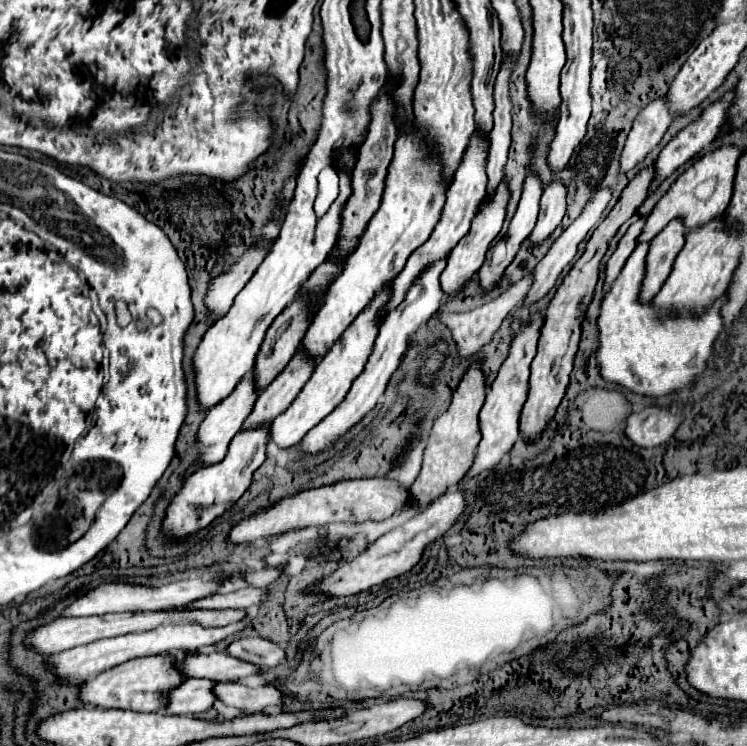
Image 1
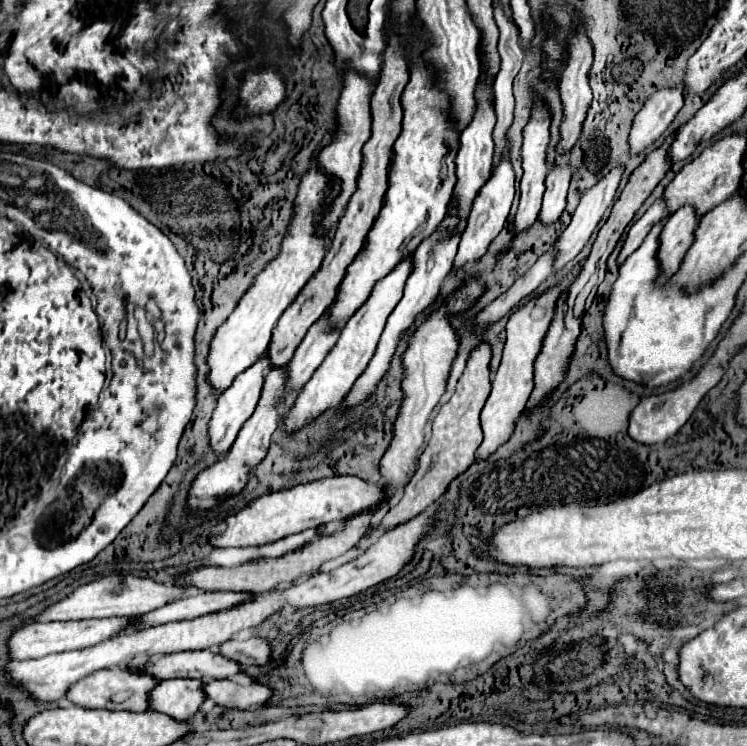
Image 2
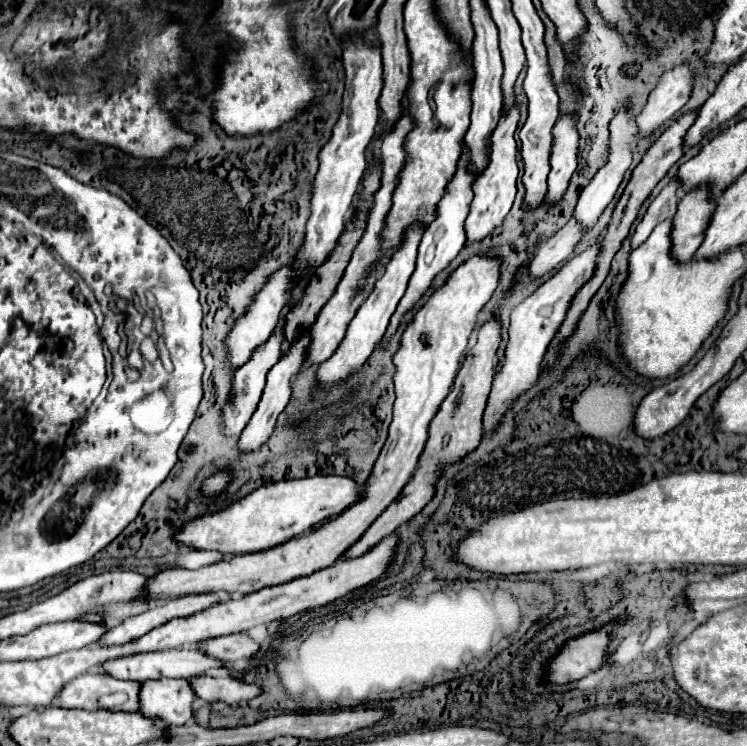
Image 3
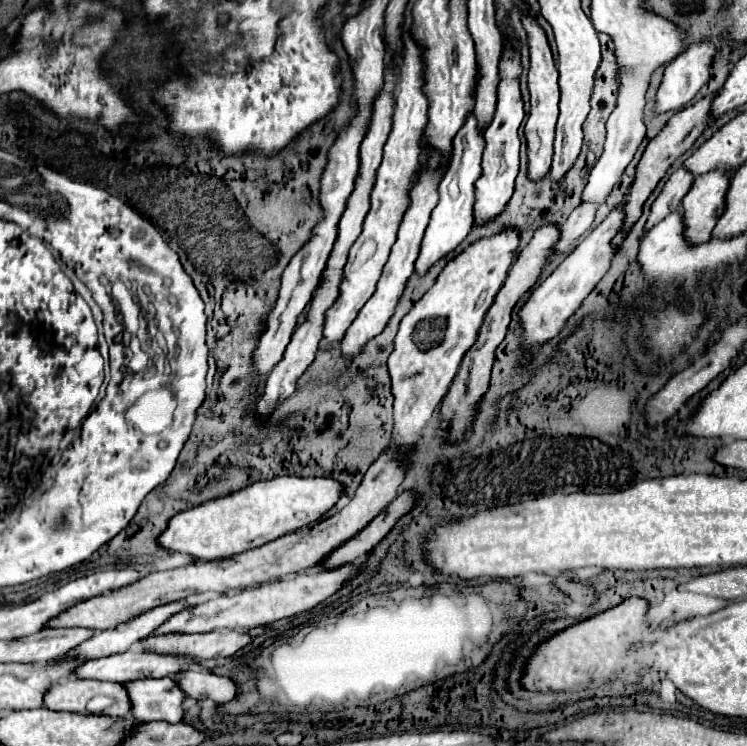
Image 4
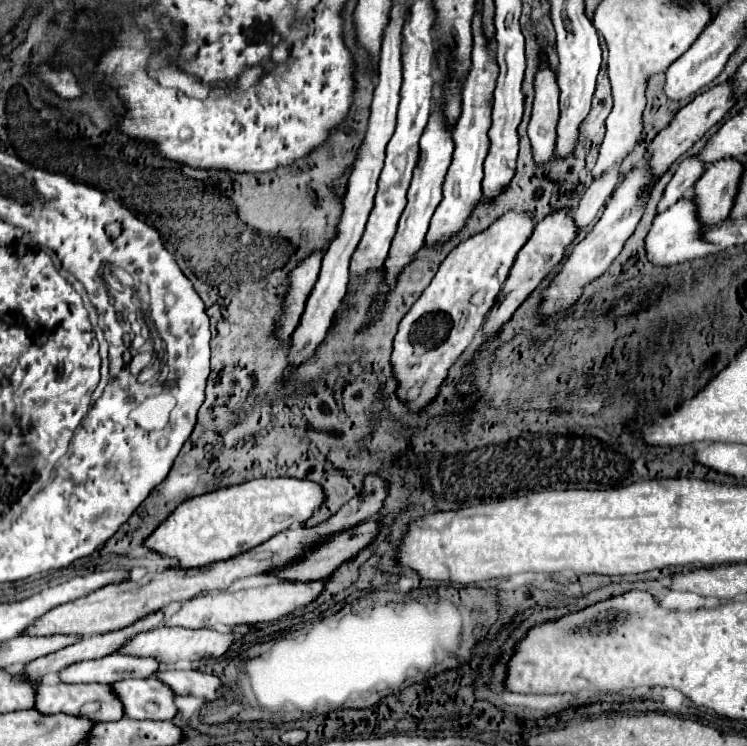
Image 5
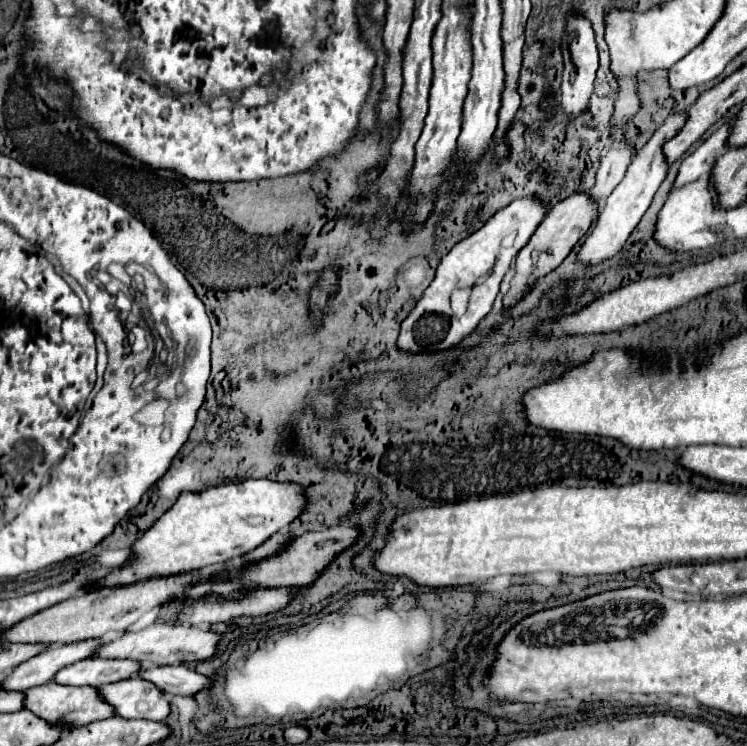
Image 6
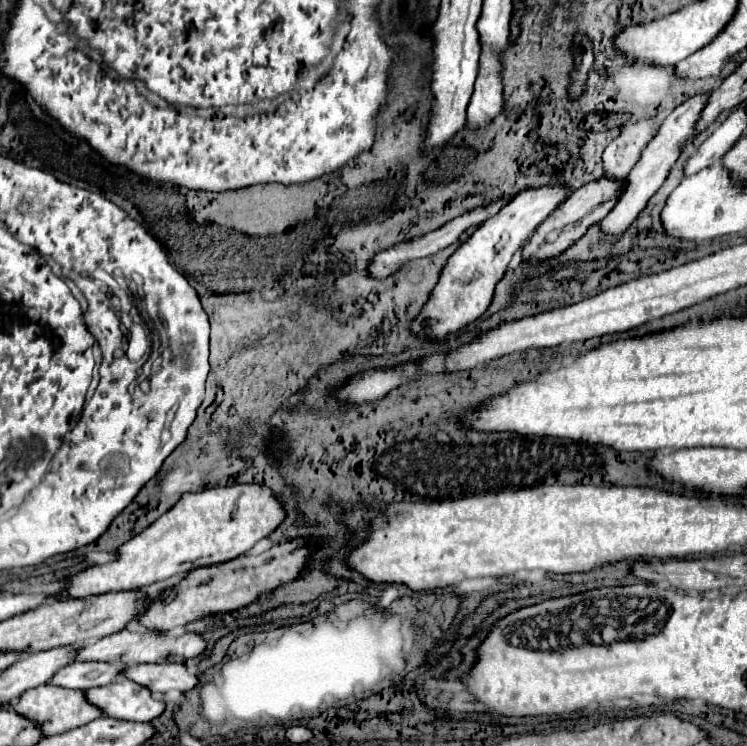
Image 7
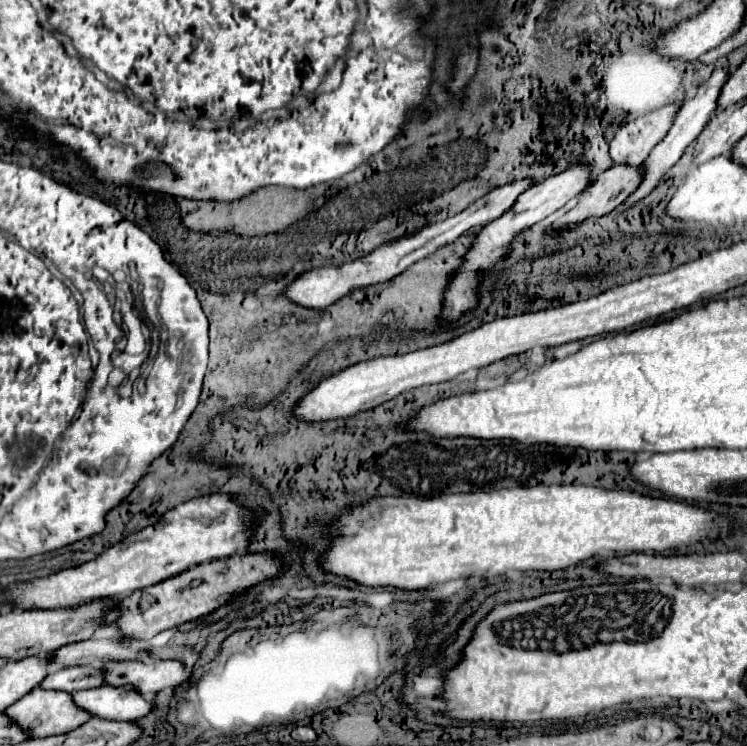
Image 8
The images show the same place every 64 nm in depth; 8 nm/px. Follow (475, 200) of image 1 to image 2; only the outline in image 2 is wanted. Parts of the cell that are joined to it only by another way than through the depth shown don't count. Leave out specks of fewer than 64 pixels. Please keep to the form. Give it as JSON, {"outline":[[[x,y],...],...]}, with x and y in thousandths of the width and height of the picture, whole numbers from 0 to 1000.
{"outline":[[[637,115],[637,153],[635,161],[629,164],[629,169],[618,177],[616,185],[616,201],[610,209],[610,249],[613,252],[613,263],[618,263],[618,300],[613,300],[613,306],[608,306],[608,311],[618,314],[624,306],[624,290],[629,287],[629,273],[635,271],[635,263],[640,260],[640,252],[645,252],[645,244],[651,244],[656,239],[656,228],[659,228],[659,201],[661,201],[661,190],[659,190],[659,174],[664,166],[661,158],[661,126],[659,126],[659,115]]]}

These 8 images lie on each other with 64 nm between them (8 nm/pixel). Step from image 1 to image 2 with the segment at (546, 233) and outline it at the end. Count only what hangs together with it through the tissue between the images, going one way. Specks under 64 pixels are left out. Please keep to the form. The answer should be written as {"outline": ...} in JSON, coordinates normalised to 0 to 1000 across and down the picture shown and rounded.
{"outline":[[[750,212],[744,214],[744,225],[731,236],[731,257],[720,290],[726,300],[742,300],[752,290],[758,279],[760,244],[763,244],[763,223],[758,220],[758,212]]]}

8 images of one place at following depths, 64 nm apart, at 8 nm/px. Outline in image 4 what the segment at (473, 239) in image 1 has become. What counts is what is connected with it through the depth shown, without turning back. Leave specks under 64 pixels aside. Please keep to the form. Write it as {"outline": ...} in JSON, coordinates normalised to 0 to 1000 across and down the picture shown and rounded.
{"outline":[[[675,56],[672,80],[669,80],[669,115],[667,115],[667,142],[664,155],[659,166],[651,172],[651,198],[645,209],[645,236],[637,247],[637,268],[635,268],[635,303],[651,300],[651,295],[661,295],[661,290],[672,287],[672,279],[683,271],[683,263],[688,260],[688,241],[693,236],[693,201],[696,201],[696,185],[693,172],[701,158],[699,147],[699,129],[693,118],[693,102],[699,97],[696,72],[680,67]]]}

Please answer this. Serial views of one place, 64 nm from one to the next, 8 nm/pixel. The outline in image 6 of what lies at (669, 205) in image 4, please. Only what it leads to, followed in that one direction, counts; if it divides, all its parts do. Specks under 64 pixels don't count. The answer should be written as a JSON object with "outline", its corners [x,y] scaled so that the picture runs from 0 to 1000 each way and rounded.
{"outline":[[[975,166],[964,169],[934,201],[929,201],[921,212],[913,214],[908,236],[902,241],[902,252],[926,247],[929,241],[934,241],[934,236],[945,236],[953,228],[959,209],[969,206],[975,177],[977,177]]]}

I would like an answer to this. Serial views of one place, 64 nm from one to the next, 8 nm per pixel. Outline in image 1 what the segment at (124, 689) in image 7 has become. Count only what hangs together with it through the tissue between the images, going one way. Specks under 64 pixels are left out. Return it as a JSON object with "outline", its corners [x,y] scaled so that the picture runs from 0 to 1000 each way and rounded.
{"outline":[[[254,909],[228,928],[225,957],[260,960],[281,952],[289,938],[292,936],[286,933],[286,914],[270,909]]]}

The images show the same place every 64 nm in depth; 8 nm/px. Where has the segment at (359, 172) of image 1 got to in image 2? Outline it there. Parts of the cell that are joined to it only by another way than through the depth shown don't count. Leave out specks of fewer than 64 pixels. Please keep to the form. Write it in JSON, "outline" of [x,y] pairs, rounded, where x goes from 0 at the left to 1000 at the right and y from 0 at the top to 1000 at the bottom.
{"outline":[[[519,51],[517,67],[514,67],[514,97],[506,110],[506,118],[501,121],[501,134],[495,134],[495,153],[498,153],[498,185],[485,198],[485,231],[479,236],[479,252],[463,276],[463,284],[458,287],[458,295],[452,295],[452,311],[444,316],[444,327],[434,343],[434,351],[428,362],[418,370],[418,375],[402,389],[396,402],[383,413],[383,418],[375,424],[372,434],[367,437],[359,472],[361,472],[361,493],[372,493],[372,488],[386,488],[388,477],[394,477],[394,466],[404,458],[404,450],[410,450],[415,434],[431,424],[431,418],[439,413],[439,408],[450,397],[450,383],[461,373],[461,365],[466,354],[474,349],[474,343],[482,338],[487,319],[506,290],[511,273],[514,273],[514,257],[519,255],[519,220],[525,212],[525,196],[535,180],[535,164],[538,164],[538,145],[535,145],[535,126],[541,123],[541,115],[546,113],[546,88],[541,83],[541,70],[535,64],[535,51]]]}

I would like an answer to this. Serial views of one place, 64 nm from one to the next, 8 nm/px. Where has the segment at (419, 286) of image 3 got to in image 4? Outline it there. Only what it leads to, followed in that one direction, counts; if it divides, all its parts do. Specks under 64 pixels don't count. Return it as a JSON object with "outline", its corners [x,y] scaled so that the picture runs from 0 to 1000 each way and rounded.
{"outline":[[[629,153],[624,161],[621,172],[610,180],[608,185],[608,209],[602,214],[602,223],[597,228],[597,236],[592,239],[592,247],[586,249],[589,268],[578,284],[576,300],[570,306],[562,343],[557,349],[557,365],[568,370],[586,349],[592,349],[600,338],[610,335],[621,324],[621,311],[624,316],[629,314],[632,306],[632,271],[635,271],[635,244],[643,239],[645,225],[645,201],[648,201],[648,182],[637,174],[637,158]]]}

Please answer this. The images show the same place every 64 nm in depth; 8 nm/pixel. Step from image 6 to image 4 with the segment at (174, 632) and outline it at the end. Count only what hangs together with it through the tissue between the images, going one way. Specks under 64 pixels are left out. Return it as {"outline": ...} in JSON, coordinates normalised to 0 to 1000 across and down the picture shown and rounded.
{"outline":[[[278,847],[278,850],[225,850],[225,853],[198,853],[190,858],[195,871],[206,871],[214,877],[241,877],[257,882],[305,882],[319,871],[329,869],[337,861],[332,847]]]}

